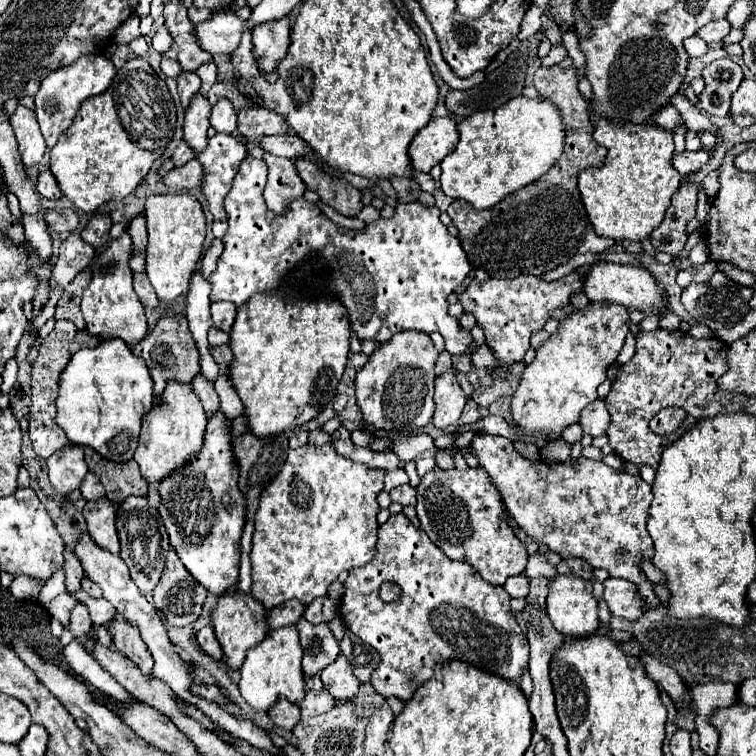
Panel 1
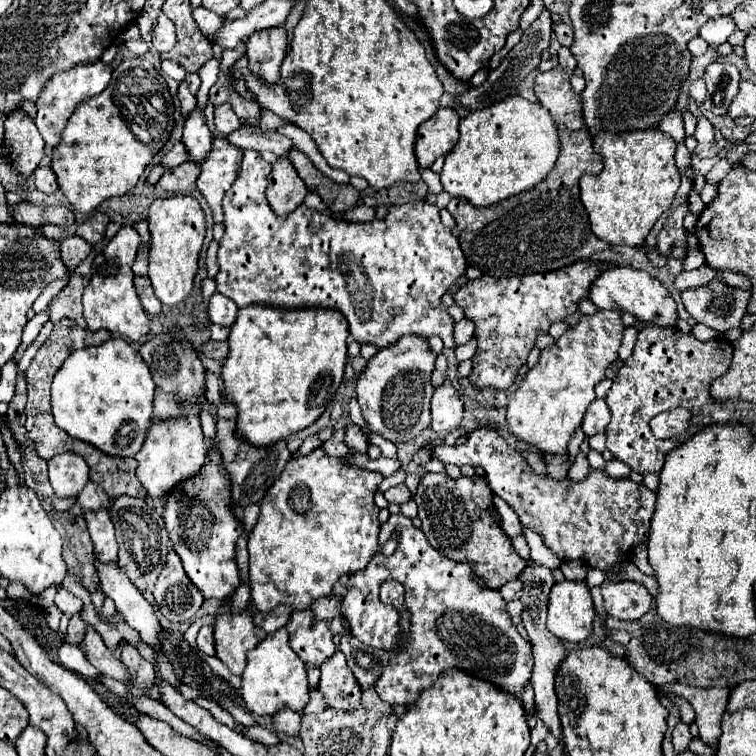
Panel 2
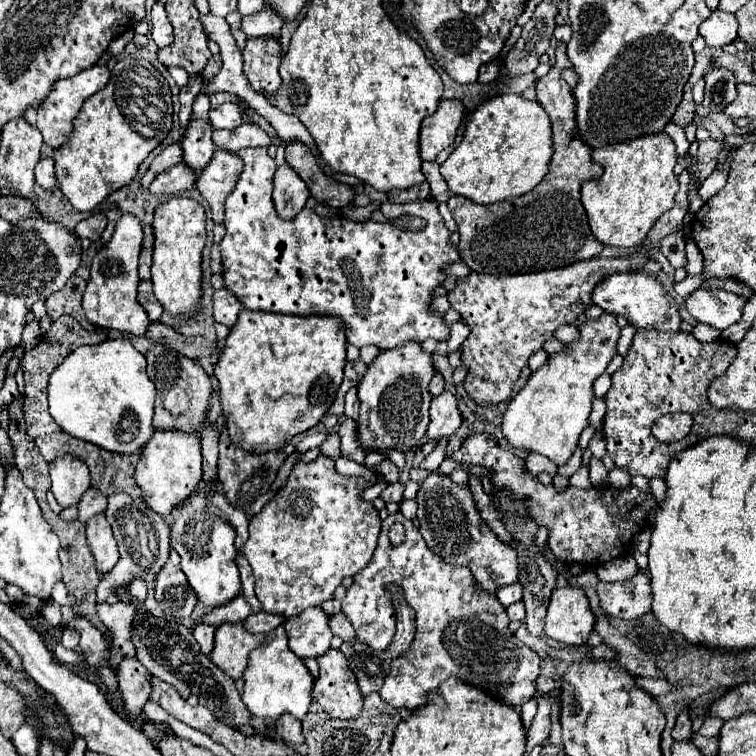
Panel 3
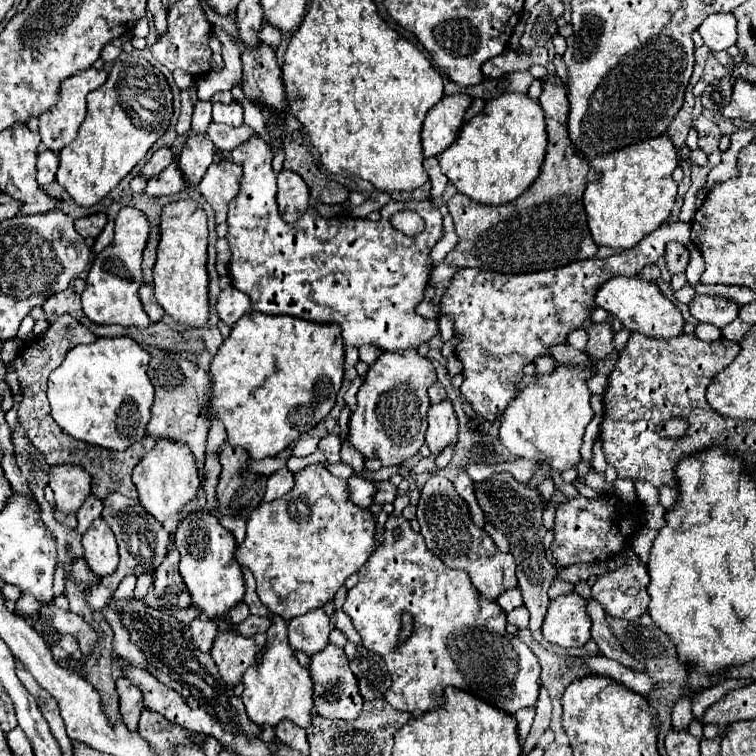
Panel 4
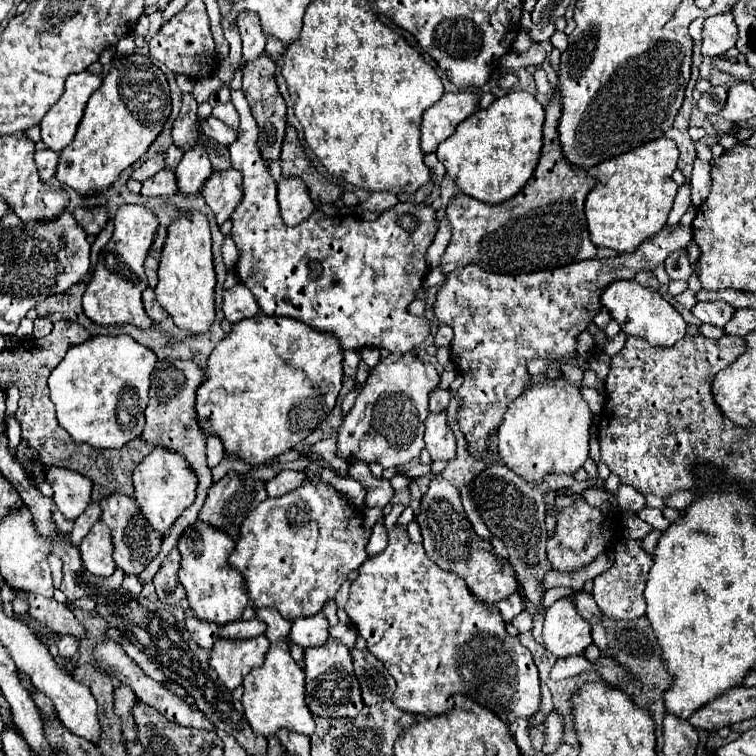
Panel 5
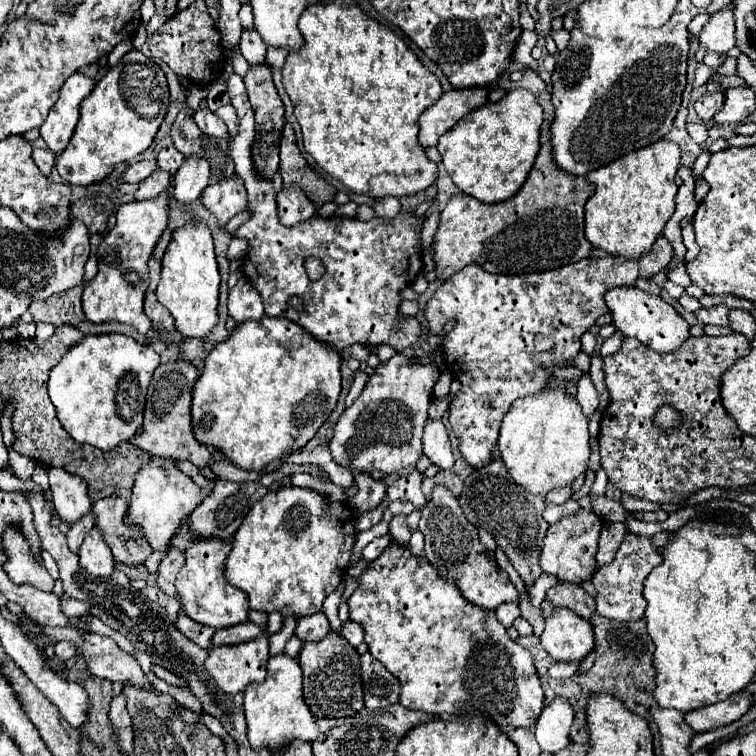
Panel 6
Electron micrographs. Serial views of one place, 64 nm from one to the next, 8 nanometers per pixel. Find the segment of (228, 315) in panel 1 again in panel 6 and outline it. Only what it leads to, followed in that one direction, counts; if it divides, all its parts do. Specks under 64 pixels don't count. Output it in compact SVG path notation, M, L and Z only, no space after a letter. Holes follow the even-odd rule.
M244 276L230 290L230 296L228 296L228 314L236 322L264 318L262 298L258 296L258 290L254 290L254 286L250 286L250 282Z

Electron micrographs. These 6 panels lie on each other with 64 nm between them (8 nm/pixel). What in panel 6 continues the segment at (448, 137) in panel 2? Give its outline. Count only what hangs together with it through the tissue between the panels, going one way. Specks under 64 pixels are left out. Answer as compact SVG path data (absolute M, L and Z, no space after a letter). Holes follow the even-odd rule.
M464 88L450 90L440 96L440 100L424 110L420 116L420 144L424 148L436 146L438 138L450 130L460 118L464 118L470 110L488 102L488 88Z

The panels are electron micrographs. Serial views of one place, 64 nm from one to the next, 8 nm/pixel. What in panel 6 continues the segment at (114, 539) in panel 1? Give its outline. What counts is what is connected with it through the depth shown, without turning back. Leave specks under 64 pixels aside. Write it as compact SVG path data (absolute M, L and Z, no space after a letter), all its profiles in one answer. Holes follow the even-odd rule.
M92 528L86 534L84 544L78 550L78 556L80 556L80 566L96 578L108 578L114 570L112 552L96 528Z

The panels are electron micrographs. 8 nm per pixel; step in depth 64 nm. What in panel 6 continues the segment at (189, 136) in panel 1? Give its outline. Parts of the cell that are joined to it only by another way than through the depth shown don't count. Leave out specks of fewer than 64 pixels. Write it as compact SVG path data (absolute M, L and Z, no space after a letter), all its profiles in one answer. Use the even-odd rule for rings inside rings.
M196 156L186 158L174 176L174 198L180 204L196 202L202 196L204 188L208 186L208 178L210 166L206 160Z

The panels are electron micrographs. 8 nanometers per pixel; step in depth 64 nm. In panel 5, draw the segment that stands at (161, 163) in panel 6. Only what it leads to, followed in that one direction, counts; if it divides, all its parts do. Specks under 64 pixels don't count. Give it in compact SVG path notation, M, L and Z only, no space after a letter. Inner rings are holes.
M172 144L168 149L164 151L164 155L165 155L166 167L171 170L175 170L178 163L181 160L183 152L178 147L176 147L174 144Z

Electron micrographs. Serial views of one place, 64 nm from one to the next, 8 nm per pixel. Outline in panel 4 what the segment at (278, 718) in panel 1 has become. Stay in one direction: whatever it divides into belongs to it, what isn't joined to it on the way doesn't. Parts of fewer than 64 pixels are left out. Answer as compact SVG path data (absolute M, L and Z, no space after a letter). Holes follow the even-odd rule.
M282 720L274 730L276 730L276 736L280 742L298 750L300 754L308 754L308 740L306 740L306 732L302 728L294 726L290 720Z

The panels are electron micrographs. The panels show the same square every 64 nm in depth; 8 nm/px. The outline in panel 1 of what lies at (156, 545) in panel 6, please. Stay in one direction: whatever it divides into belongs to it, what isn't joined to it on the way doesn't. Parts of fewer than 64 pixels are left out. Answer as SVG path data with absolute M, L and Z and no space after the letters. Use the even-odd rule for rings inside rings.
M168 382L160 404L154 404L142 422L140 444L134 452L134 460L140 466L142 478L146 482L162 482L162 478L168 478L186 466L198 454L198 450L202 450L206 422L208 418L198 396L192 392L192 386Z

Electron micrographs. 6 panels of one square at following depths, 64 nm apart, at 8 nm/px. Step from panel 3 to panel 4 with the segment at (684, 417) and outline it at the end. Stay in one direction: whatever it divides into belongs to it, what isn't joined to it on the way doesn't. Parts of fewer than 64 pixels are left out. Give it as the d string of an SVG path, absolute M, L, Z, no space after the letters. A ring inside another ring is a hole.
M668 420L666 424L662 424L662 428L658 428L660 436L668 436L668 438L680 438L686 432L688 424L682 420Z

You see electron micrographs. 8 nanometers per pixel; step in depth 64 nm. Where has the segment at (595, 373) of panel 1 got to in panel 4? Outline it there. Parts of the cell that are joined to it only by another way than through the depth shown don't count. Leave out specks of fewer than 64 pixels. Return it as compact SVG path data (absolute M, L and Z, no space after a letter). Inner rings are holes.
M610 322L594 324L588 330L588 336L590 336L590 340L586 346L586 354L588 354L590 362L584 370L556 366L556 370L552 374L538 376L532 384L522 388L518 392L518 396L508 404L508 408L500 420L502 422L500 424L500 442L504 448L508 448L510 456L544 462L558 472L576 468L582 462L580 448L582 448L584 430L594 416L590 402L588 402L590 390L586 386L586 378L590 378L594 374L594 364L598 360L604 360L614 350L614 346L612 346L614 332L610 328Z

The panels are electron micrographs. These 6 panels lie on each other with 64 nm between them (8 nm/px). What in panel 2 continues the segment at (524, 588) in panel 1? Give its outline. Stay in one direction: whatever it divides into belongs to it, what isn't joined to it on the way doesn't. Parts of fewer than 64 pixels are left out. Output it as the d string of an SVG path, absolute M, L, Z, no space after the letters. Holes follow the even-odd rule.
M512 580L512 582L504 584L504 586L500 588L500 594L502 594L502 598L504 598L506 602L518 600L518 598L522 596L522 582L520 582L520 580Z

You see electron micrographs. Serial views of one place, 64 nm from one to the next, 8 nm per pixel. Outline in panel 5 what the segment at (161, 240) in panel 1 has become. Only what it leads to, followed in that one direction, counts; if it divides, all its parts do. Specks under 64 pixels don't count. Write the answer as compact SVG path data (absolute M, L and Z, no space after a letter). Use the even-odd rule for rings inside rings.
M202 212L190 216L180 216L168 226L168 238L162 248L160 268L158 268L158 286L156 300L172 316L174 324L188 334L208 332L216 314L214 314L214 286L216 272L212 260L212 242L210 226Z

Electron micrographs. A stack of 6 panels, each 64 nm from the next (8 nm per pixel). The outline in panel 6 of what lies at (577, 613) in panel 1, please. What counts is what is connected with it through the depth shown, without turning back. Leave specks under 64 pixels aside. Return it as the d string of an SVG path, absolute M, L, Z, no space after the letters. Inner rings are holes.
M554 608L540 640L554 662L582 662L594 650L592 624L566 608Z

